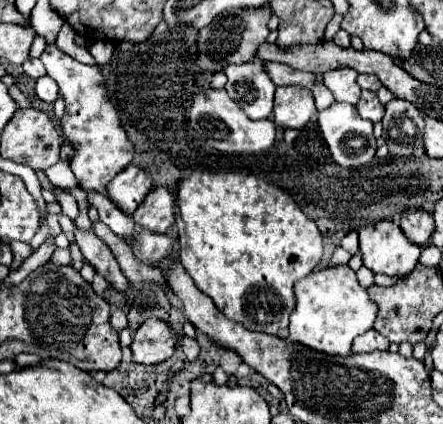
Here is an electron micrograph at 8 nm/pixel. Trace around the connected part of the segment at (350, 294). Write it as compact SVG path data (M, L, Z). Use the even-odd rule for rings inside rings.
M335 265L313 271L295 283L295 297L297 307L291 313L289 339L331 355L345 357L351 353L351 341L373 327L379 311L367 289L359 285L357 275L349 265Z

